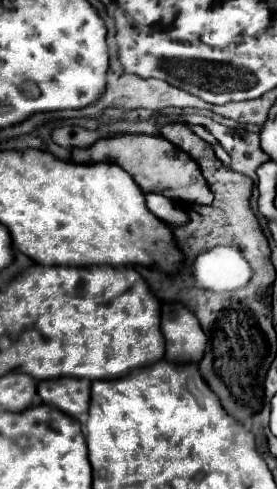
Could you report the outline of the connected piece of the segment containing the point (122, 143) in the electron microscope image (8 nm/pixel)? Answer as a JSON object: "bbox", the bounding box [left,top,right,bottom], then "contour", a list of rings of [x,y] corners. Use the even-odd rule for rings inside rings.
{"bbox":[71,135,213,205],"contour":[[[123,135],[123,137],[115,137],[115,139],[103,139],[103,141],[97,141],[89,149],[73,149],[71,159],[75,163],[101,163],[103,159],[107,163],[117,163],[127,173],[131,173],[135,183],[145,193],[161,193],[169,199],[183,201],[183,203],[199,203],[199,205],[213,203],[213,195],[207,187],[207,181],[203,179],[203,175],[199,171],[199,165],[181,149],[177,151],[177,147],[163,137]],[[157,151],[159,151],[159,159],[153,159],[153,155],[157,155]]]}

